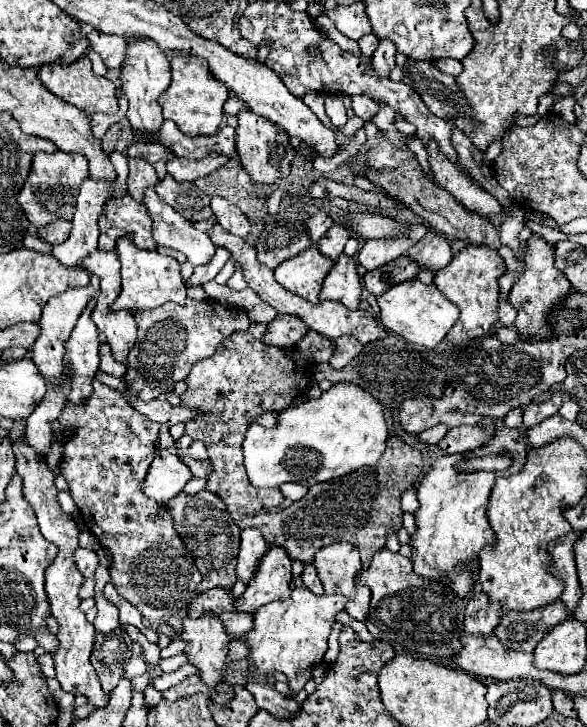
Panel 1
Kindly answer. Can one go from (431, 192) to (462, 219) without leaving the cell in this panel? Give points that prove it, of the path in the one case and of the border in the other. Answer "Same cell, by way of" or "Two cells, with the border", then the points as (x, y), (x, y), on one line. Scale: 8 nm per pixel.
Same cell, by way of (446, 205)

